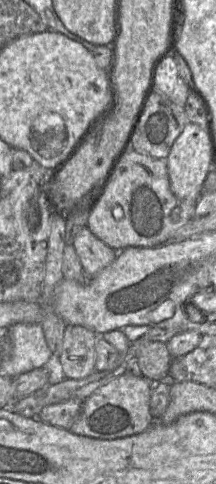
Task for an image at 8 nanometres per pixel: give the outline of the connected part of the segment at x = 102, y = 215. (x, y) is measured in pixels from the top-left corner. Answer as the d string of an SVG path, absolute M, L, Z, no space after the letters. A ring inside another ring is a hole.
M132 139L128 147L124 150L124 152L120 156L120 158L112 165L111 170L107 176L107 179L101 191L89 199L86 208L86 212L89 212L88 220L87 220L87 227L89 228L89 230L98 239L100 239L106 245L108 245L109 247L113 248L116 251L120 251L127 247L144 247L144 248L157 247L169 242L170 240L172 240L173 233L194 217L194 211L196 206L196 202L182 202L172 193L170 188L168 171L167 171L167 158L165 159L153 158L148 155L136 152L131 147L131 145L132 145Z

